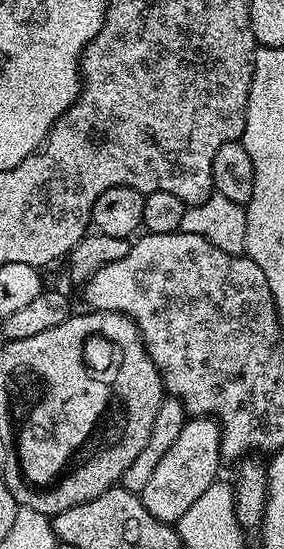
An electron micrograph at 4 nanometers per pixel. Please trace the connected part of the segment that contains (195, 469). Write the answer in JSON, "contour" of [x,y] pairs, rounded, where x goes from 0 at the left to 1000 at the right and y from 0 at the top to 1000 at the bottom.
{"contour":[[[694,758],[651,763],[641,791],[599,812],[599,821],[556,842],[528,878],[514,878],[514,893],[486,902],[493,913],[570,951],[616,956],[683,922],[687,911],[704,905],[739,883],[764,880],[782,847],[775,827],[775,776],[739,758]]]}

